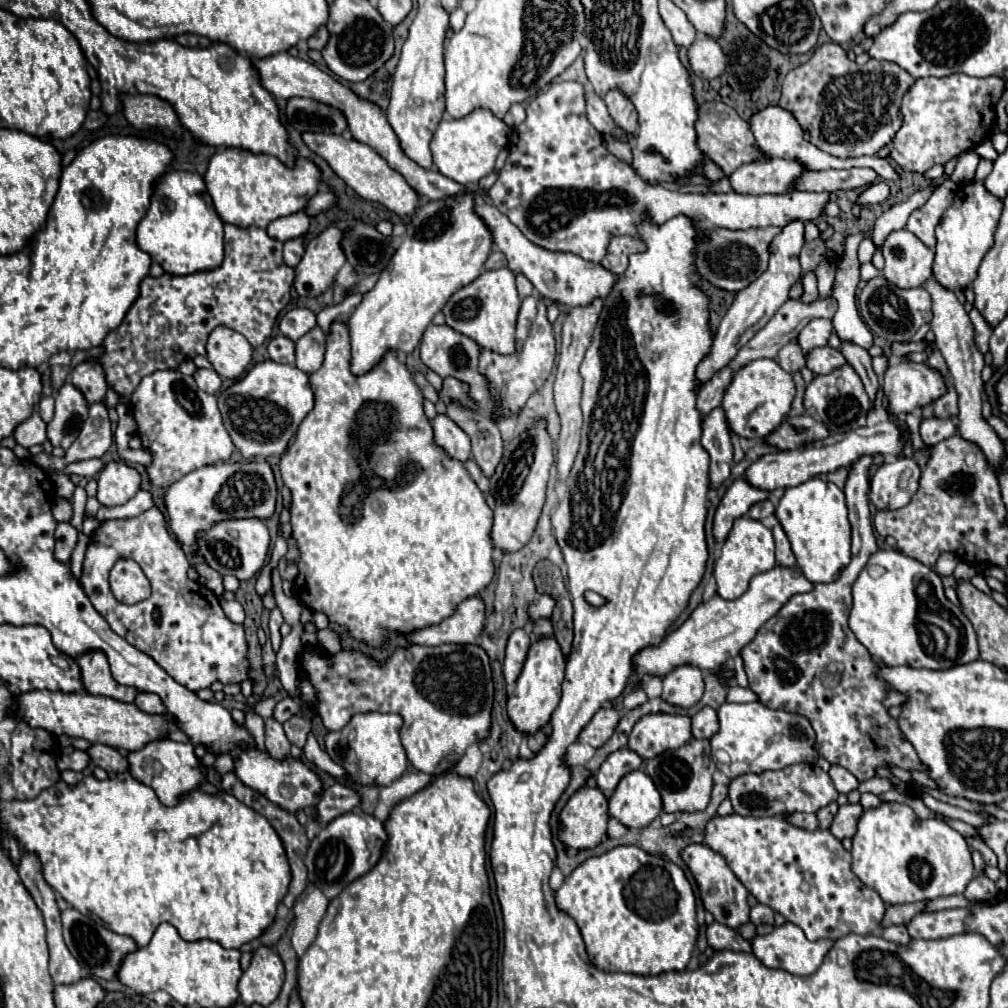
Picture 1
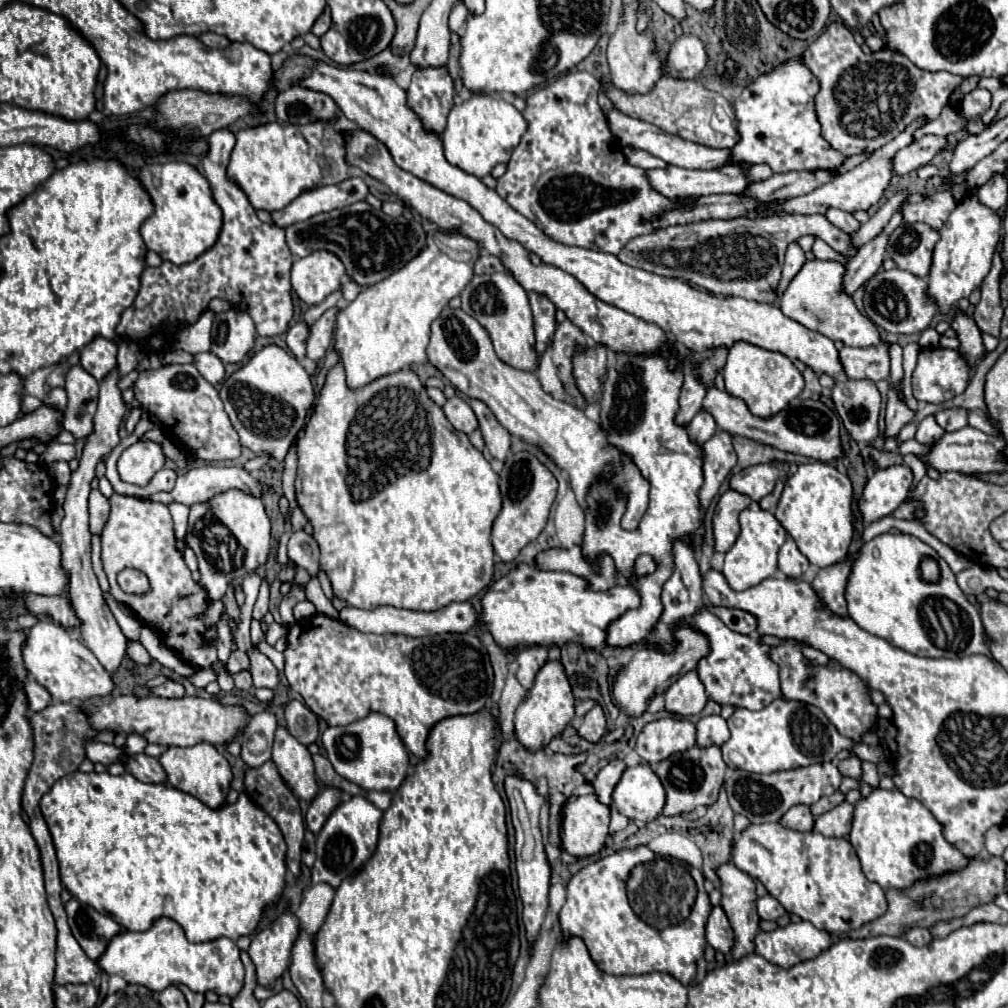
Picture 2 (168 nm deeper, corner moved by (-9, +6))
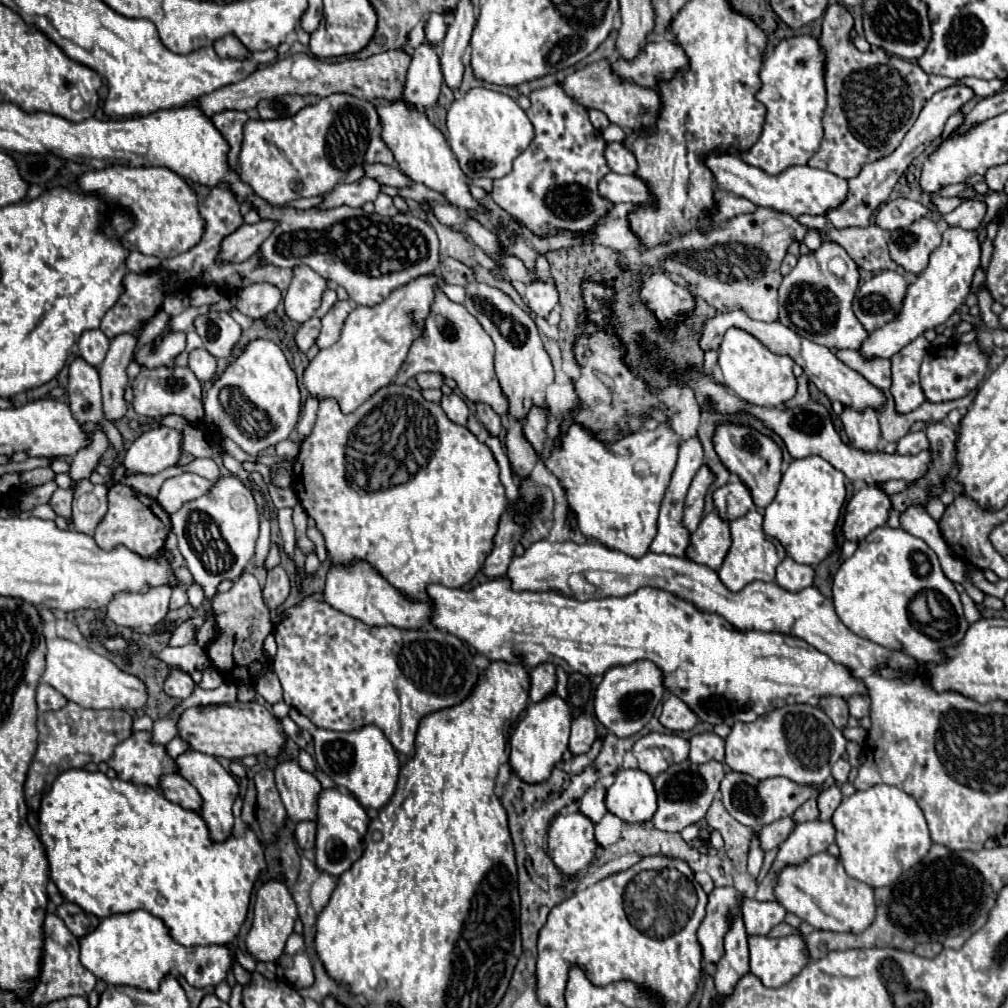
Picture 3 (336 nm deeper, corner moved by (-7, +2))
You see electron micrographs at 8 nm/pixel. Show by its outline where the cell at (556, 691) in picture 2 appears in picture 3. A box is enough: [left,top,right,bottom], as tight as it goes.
[511,693,573,781]

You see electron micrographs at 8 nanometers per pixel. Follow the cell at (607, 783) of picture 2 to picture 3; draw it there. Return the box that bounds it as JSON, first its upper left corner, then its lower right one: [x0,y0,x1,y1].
[579,787,607,823]

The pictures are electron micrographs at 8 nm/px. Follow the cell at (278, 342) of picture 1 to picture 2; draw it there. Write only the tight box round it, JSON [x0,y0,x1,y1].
[287,321,309,361]

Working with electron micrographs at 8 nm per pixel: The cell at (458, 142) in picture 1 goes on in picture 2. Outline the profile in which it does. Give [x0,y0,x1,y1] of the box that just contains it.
[441,93,527,179]

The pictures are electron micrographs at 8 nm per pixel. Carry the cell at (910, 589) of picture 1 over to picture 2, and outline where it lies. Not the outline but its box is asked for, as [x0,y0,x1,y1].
[845,533,989,659]

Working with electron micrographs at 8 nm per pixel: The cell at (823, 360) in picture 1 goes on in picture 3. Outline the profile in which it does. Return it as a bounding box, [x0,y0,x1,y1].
[837,351,891,389]

